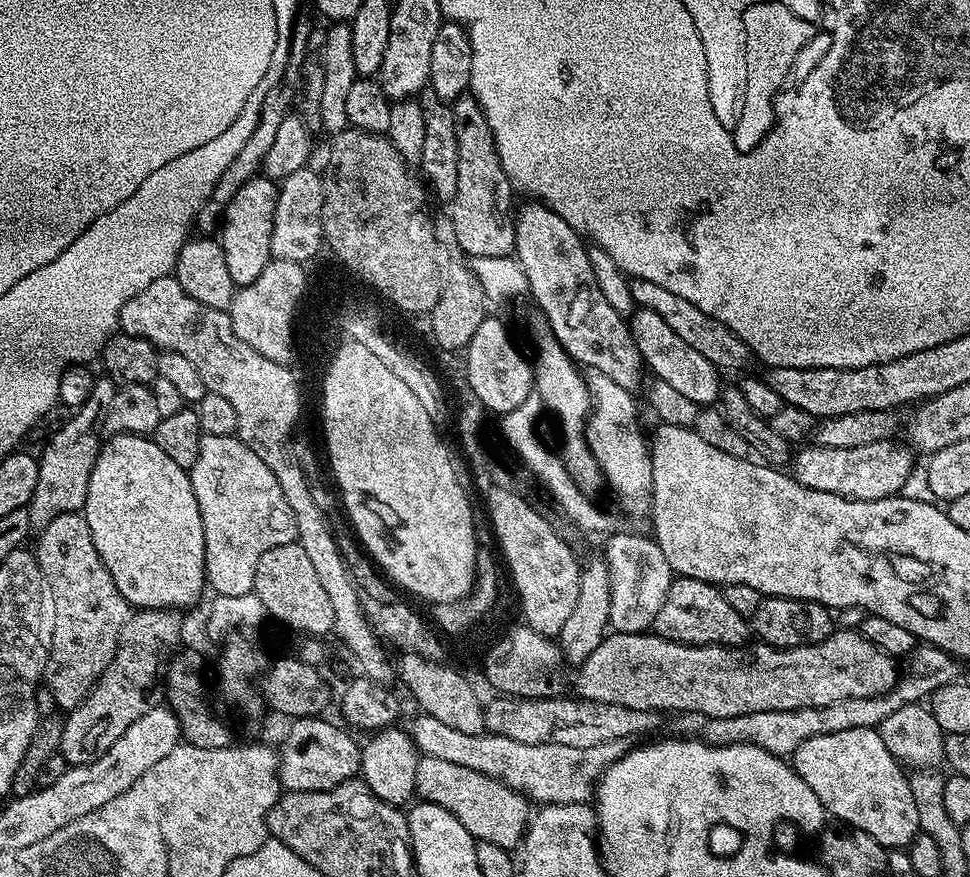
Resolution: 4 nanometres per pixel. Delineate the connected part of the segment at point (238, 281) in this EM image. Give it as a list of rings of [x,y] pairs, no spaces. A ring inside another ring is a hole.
[[[261,174],[246,182],[246,186],[242,186],[238,194],[230,198],[230,206],[226,206],[218,229],[218,239],[226,254],[226,266],[230,270],[230,278],[238,286],[254,282],[254,278],[258,278],[258,274],[266,270],[268,261],[272,259],[274,210],[279,193],[277,181]]]

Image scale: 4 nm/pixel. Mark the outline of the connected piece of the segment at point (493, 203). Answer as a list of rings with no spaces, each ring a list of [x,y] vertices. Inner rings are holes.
[[[465,94],[452,104],[454,114],[454,134],[458,146],[458,190],[450,201],[452,207],[452,232],[456,235],[456,244],[471,258],[502,258],[512,256],[516,250],[516,221],[512,196],[514,189],[508,181],[506,170],[502,170],[502,162],[498,158],[498,150],[494,142],[494,134],[490,130],[490,122],[486,122],[486,114],[475,96]]]

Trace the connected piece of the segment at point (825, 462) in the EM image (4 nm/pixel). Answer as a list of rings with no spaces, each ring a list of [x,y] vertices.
[[[883,440],[870,442],[870,446],[850,446],[848,450],[804,446],[800,448],[801,452],[799,449],[795,453],[790,472],[799,484],[806,485],[810,490],[822,490],[826,494],[838,494],[851,500],[877,500],[894,496],[902,492],[914,467],[913,449],[896,443]]]

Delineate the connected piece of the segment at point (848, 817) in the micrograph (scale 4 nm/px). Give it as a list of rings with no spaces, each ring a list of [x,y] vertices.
[[[859,728],[842,730],[838,734],[818,734],[818,738],[810,738],[798,746],[798,750],[790,757],[790,763],[802,782],[806,782],[806,786],[818,794],[829,817],[837,816],[837,821],[858,830],[866,830],[866,834],[870,834],[870,838],[874,838],[874,842],[878,842],[885,850],[907,849],[912,839],[920,835],[918,809],[914,806],[914,794],[910,794],[909,773],[899,760],[892,757],[890,750],[886,750],[886,742],[882,742],[877,729]]]

